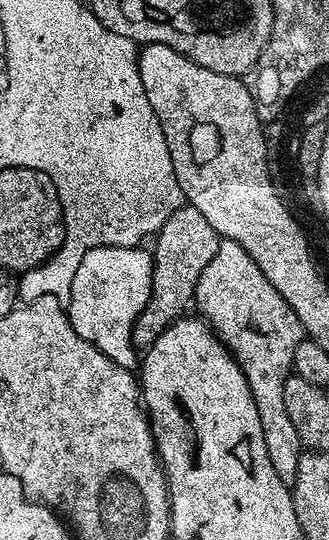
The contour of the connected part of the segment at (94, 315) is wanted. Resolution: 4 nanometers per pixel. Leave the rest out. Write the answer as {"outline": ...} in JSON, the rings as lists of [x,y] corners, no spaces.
{"outline":[[[146,246],[94,247],[81,257],[77,273],[73,273],[71,295],[65,300],[67,319],[77,337],[89,341],[115,363],[123,363],[126,355],[136,354],[131,344],[135,319],[143,312],[153,285],[153,255]]]}

